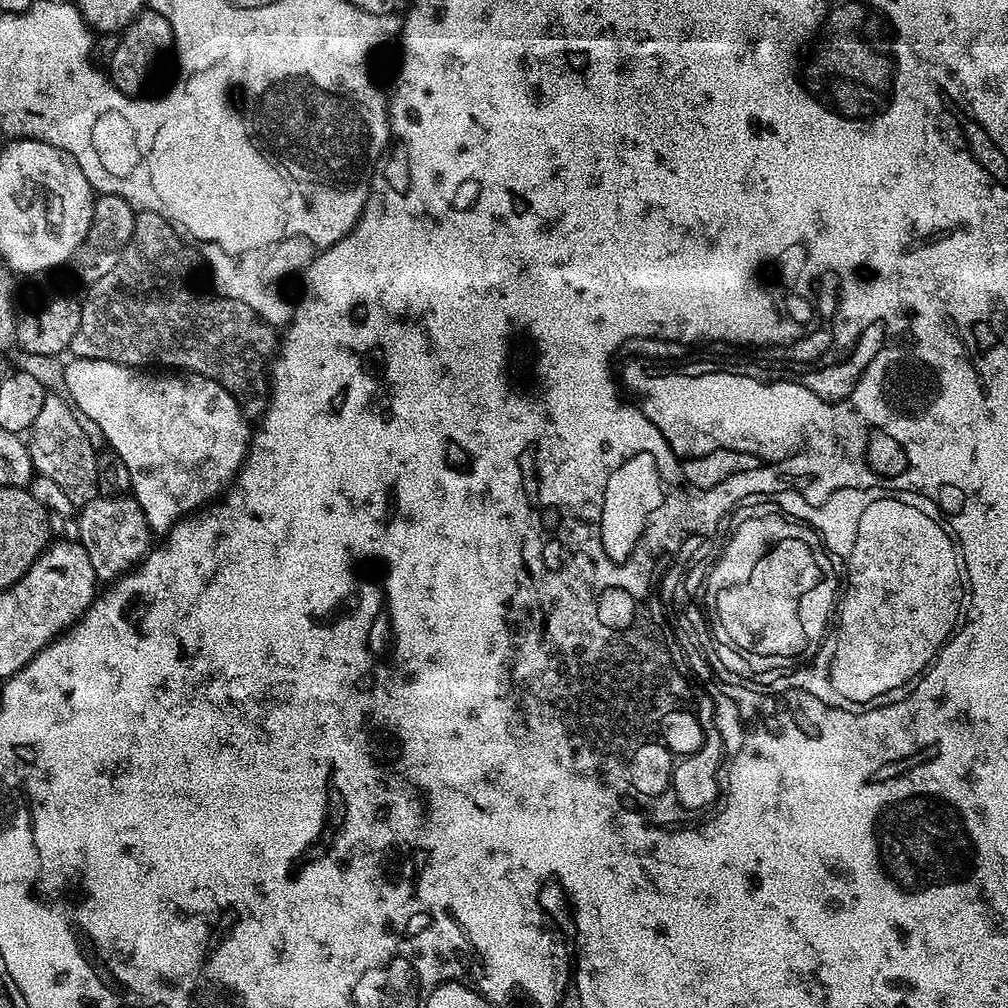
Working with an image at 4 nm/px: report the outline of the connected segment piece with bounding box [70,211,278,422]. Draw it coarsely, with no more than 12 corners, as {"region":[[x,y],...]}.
{"region":[[137,211],[70,352],[218,382],[268,410],[278,332],[203,292],[202,256]]}

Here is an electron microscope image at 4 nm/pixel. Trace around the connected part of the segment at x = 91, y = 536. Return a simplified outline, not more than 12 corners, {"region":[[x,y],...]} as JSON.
{"region":[[127,495],[82,508],[78,542],[100,582],[128,575],[154,533]]}

